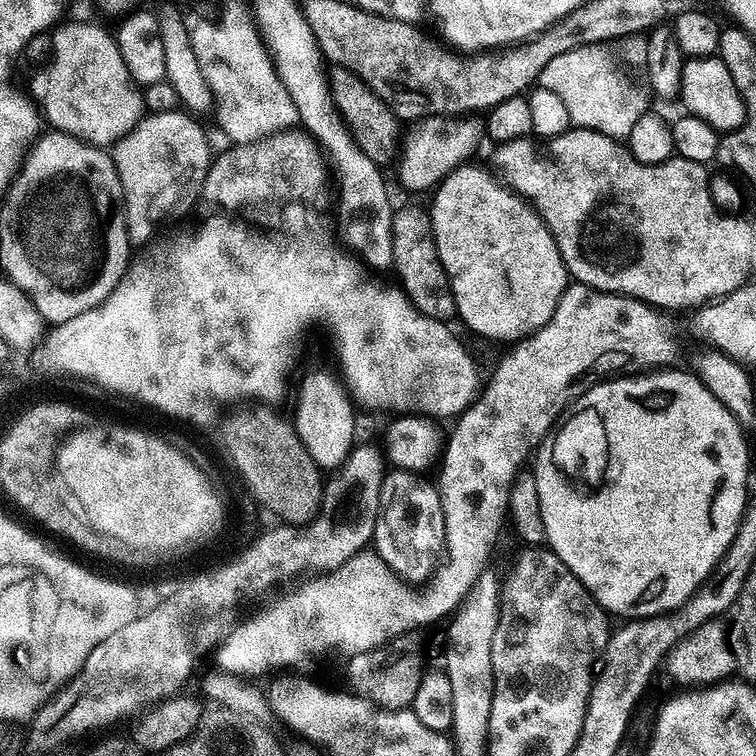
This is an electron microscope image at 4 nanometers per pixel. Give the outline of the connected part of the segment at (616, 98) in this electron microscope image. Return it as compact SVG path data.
M582 44L558 58L550 58L542 70L539 87L558 94L559 101L566 106L571 123L578 128L589 128L606 134L610 138L627 141L634 122L646 111L649 111L650 96L643 87L639 88L624 73L622 65L605 44Z

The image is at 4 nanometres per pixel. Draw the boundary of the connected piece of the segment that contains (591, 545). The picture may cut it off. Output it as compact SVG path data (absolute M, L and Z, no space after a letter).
M664 366L659 370L620 374L615 378L605 378L585 387L575 397L577 408L564 421L561 419L555 425L546 442L541 443L534 452L534 460L536 456L536 473L532 476L533 482L536 483L534 499L540 508L540 527L542 536L548 539L547 547L576 575L578 582L586 586L588 593L603 606L605 612L613 617L641 620L643 616L663 616L665 612L672 612L682 602L688 600L715 571L740 524L741 517L744 516L744 510L750 499L745 429L736 419L736 415L726 410L723 402L714 398L714 394L710 394L708 387L696 375L688 370L679 372L672 367Z

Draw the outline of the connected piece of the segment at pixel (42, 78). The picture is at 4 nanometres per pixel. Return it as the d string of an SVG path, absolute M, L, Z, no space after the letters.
M70 20L67 23L53 31L52 58L48 68L42 69L33 78L31 95L38 100L40 96L41 113L55 131L68 133L96 147L111 147L143 119L146 112L143 91L130 79L116 39L110 32L107 33L93 21Z

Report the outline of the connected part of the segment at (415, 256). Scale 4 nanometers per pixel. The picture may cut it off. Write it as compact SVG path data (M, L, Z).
M408 204L405 208L397 207L392 213L392 268L396 272L399 287L408 296L408 300L419 312L426 314L426 318L451 321L456 316L456 303L452 287L448 281L446 270L438 258L438 250L432 233L432 218L427 207L419 208L416 204Z

